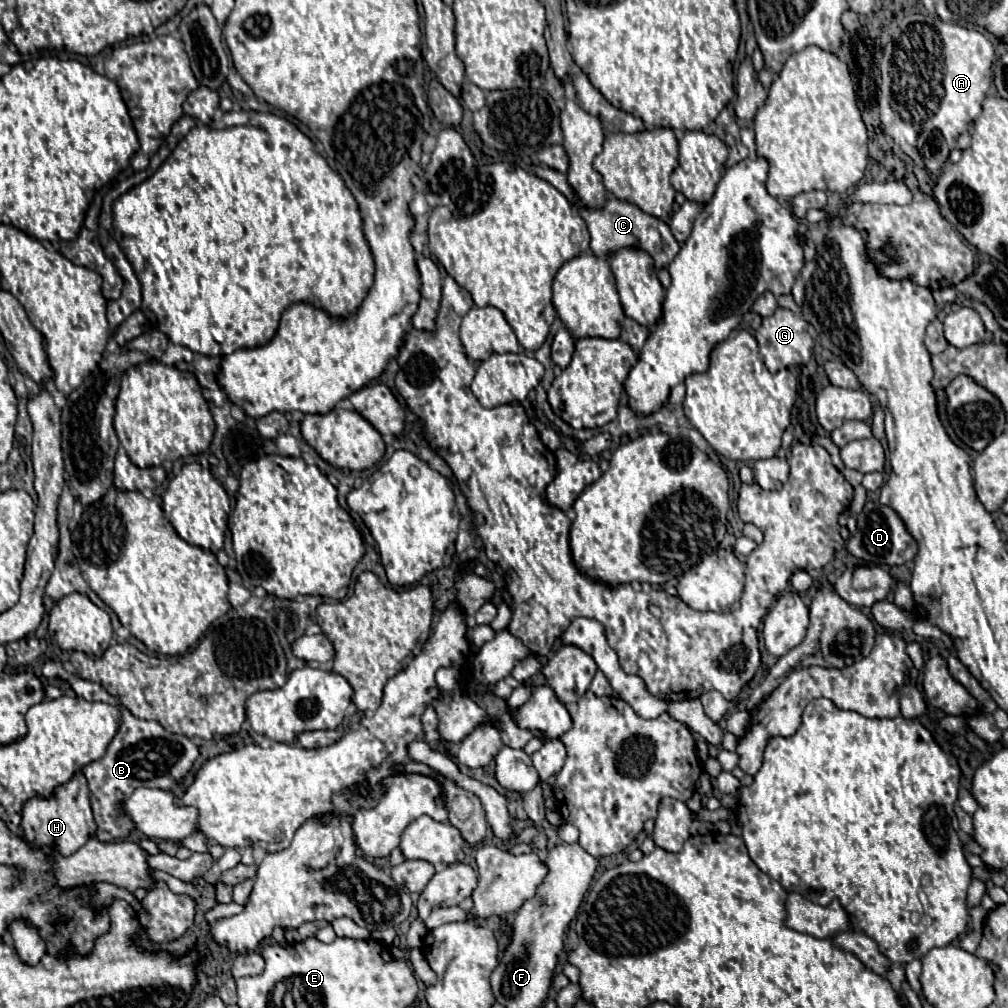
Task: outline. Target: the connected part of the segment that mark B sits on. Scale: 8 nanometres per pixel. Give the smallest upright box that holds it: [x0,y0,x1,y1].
[82,708,200,842]

